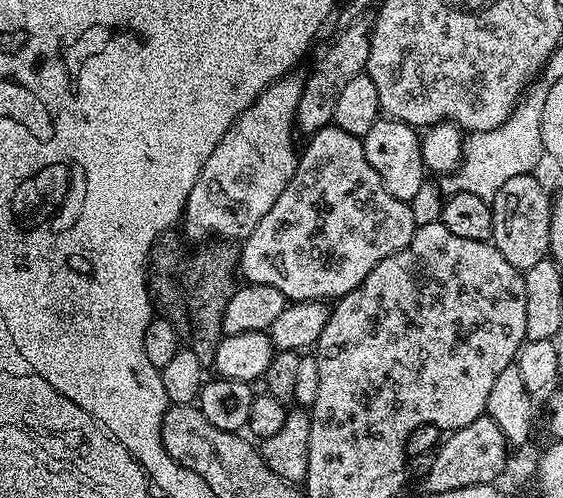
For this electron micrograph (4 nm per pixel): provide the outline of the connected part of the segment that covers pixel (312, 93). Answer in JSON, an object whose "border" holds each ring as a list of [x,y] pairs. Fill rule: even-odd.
{"border":[[[360,16],[346,23],[343,31],[335,38],[335,43],[320,56],[311,70],[311,75],[303,78],[301,100],[295,109],[295,124],[300,135],[316,134],[322,126],[332,125],[337,108],[337,96],[341,96],[341,88],[353,76],[364,73],[369,60],[369,44],[371,43],[372,19]]]}

